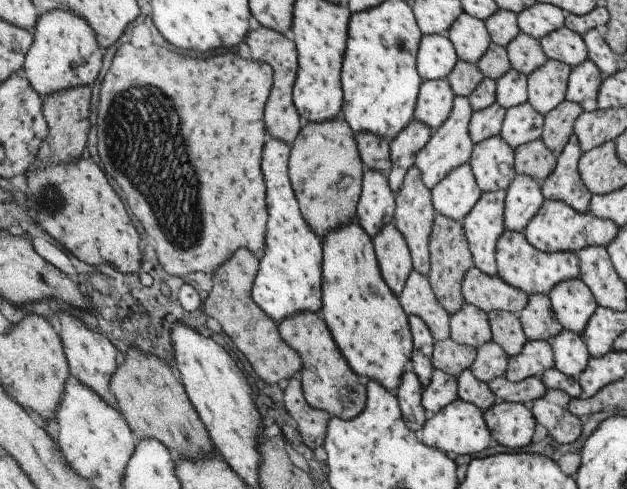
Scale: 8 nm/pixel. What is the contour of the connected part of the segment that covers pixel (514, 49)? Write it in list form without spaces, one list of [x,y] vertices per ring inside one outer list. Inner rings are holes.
[[[521,31],[505,47],[510,68],[525,76],[539,68],[547,59],[539,41]]]

